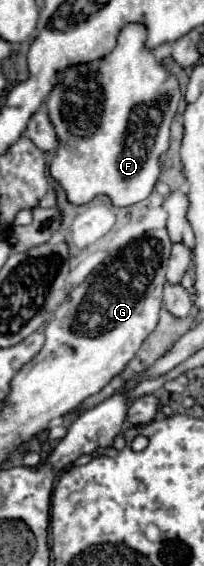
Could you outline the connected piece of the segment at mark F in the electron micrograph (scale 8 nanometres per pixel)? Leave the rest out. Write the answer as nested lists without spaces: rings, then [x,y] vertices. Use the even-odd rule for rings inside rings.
[[[143,24],[123,26],[113,52],[87,64],[67,66],[45,100],[59,138],[59,148],[51,160],[51,176],[59,180],[75,204],[87,204],[95,196],[107,194],[115,206],[131,206],[145,200],[159,178],[159,156],[169,146],[169,126],[177,112],[181,90],[177,78],[145,46],[145,38]]]

